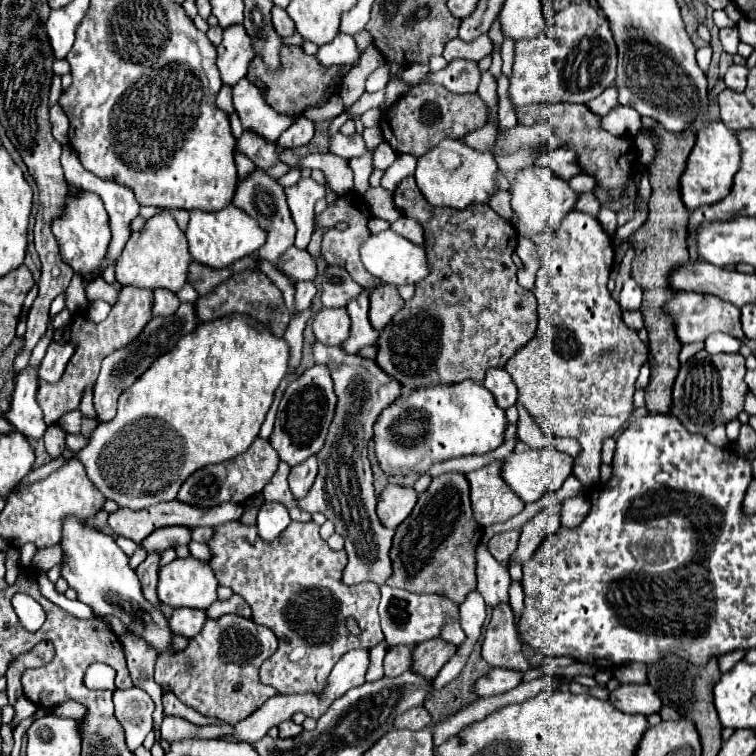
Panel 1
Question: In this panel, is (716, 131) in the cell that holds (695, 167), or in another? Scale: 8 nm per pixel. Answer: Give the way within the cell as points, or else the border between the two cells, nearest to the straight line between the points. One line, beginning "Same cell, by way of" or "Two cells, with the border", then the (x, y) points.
Same cell, by way of (708, 163)

